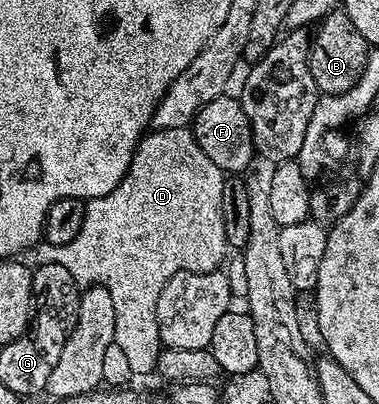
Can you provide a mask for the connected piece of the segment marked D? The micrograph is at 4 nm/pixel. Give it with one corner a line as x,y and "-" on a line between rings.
190,127
151,130
139,141
132,165
120,185
116,185
112,193
86,203
86,251
46,249
40,256
41,262
64,265
64,269
68,269
79,284
97,285
108,291
116,309
114,343
120,345
120,350
126,354
135,377
153,376
158,353
163,349
156,321
156,301
160,297
160,289
164,289
170,278
181,271
208,273
223,266
222,258
228,252
220,213
223,182
223,171
204,154
204,149
200,149

